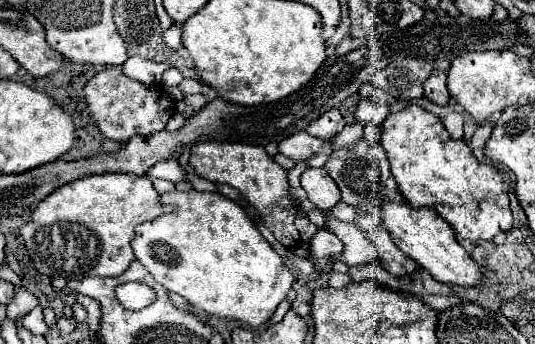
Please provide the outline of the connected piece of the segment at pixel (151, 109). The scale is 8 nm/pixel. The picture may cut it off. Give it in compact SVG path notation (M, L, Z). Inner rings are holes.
M107 66L103 72L95 74L85 86L85 100L101 134L119 142L127 142L135 134L151 134L163 130L175 112L175 104L169 100L163 88L151 88L127 78L121 66Z

